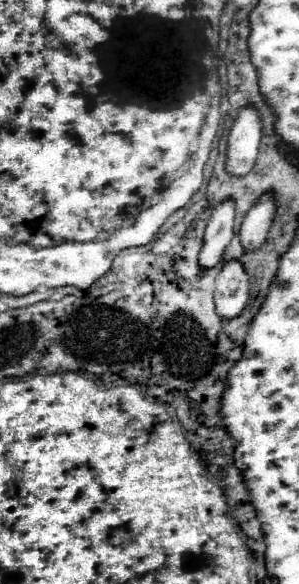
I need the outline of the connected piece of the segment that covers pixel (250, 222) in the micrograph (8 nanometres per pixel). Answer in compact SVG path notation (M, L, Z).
M265 191L243 219L239 237L245 249L253 251L265 241L275 213L277 213L277 201L273 197L273 191Z

